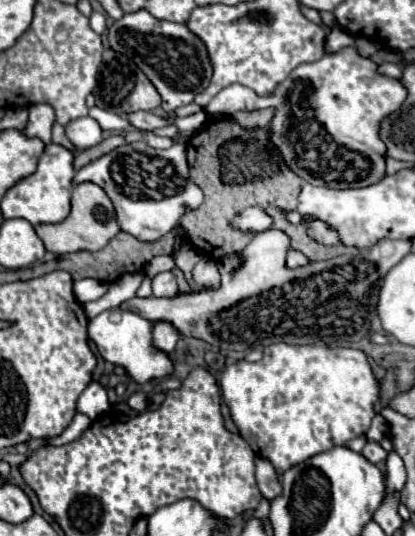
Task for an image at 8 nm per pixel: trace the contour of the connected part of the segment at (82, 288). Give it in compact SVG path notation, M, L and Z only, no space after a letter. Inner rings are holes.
M85 278L74 282L73 292L77 300L84 304L102 297L107 292L108 287L107 283Z

